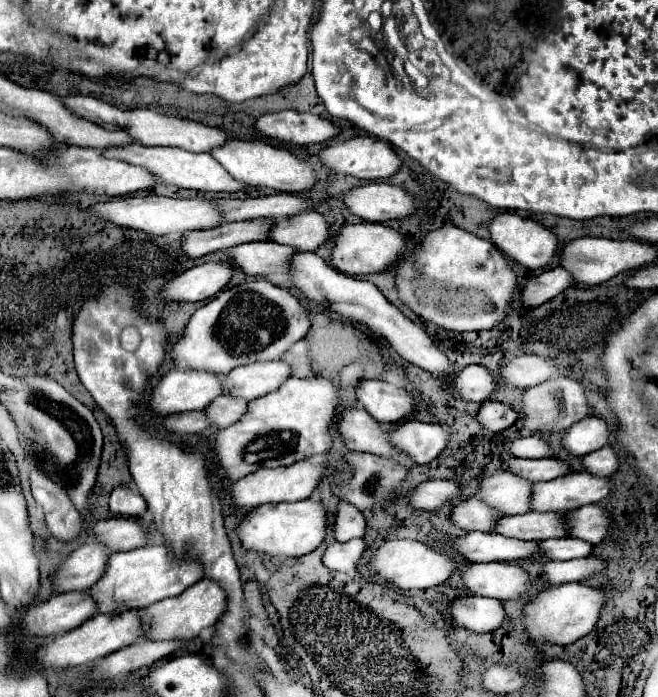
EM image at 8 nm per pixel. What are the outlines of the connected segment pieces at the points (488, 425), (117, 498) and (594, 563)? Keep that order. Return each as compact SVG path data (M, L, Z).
M486 401L486 403L482 403L482 407L478 411L478 421L486 431L498 433L518 421L518 411L506 403Z
M120 485L110 495L110 511L122 513L122 515L132 515L132 517L142 517L146 511L146 501L134 487Z
M596 555L570 561L548 561L544 567L544 577L548 583L560 585L570 581L582 581L590 575L598 575L608 567L608 563Z

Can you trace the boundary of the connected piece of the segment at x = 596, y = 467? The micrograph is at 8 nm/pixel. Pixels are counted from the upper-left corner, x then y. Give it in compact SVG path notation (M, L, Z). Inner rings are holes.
M602 447L598 451L584 455L582 465L588 473L608 477L608 475L614 475L614 471L618 471L620 459L618 459L618 453L612 447Z

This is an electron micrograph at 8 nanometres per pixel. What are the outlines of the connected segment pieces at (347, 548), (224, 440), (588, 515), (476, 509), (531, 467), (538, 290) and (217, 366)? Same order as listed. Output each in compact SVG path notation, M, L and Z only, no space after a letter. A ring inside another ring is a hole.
M352 539L348 543L332 543L322 561L328 569L340 571L340 573L352 573L358 569L358 561L364 555L364 541L362 539Z
M290 377L278 391L250 401L246 415L238 423L218 431L214 453L218 455L220 465L228 471L230 479L242 479L242 477L258 471L260 467L292 465L292 463L306 459L310 455L328 453L332 447L332 431L336 425L338 407L340 407L340 389L330 379ZM274 431L290 433L288 451L282 457L274 457L274 459L266 459L266 461L258 461L258 463L248 463L244 459L248 443L252 443L254 439L262 437L262 435L274 433Z
M586 505L566 515L570 525L570 537L584 539L592 545L600 545L610 533L610 515L600 505Z
M466 499L452 509L452 521L466 531L492 533L490 527L494 527L494 519L500 517L502 513L494 511L494 507L486 507L480 499Z
M514 457L510 459L510 471L538 483L538 481L556 479L558 475L568 475L572 467L562 459L516 459Z
M554 267L554 269L546 269L542 275L532 277L520 295L520 301L526 307L538 307L546 301L550 301L552 297L560 295L562 291L566 291L570 285L574 283L570 271L566 271L564 267Z
M266 279L248 281L248 283L240 283L236 287L220 291L214 299L210 299L204 307L200 307L190 317L184 335L174 345L174 361L176 361L176 365L186 363L186 367L190 367L190 369L226 373L240 365L280 359L296 341L304 339L308 329L310 329L310 311L298 301L298 297L294 297L288 289L272 285Z

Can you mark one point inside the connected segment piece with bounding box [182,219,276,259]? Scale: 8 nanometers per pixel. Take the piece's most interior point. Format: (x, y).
(198, 243)

